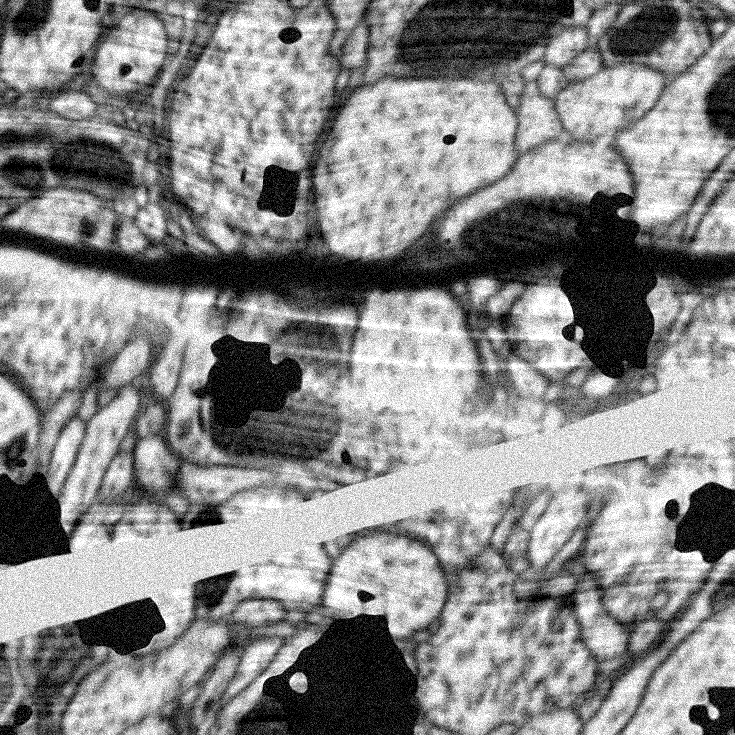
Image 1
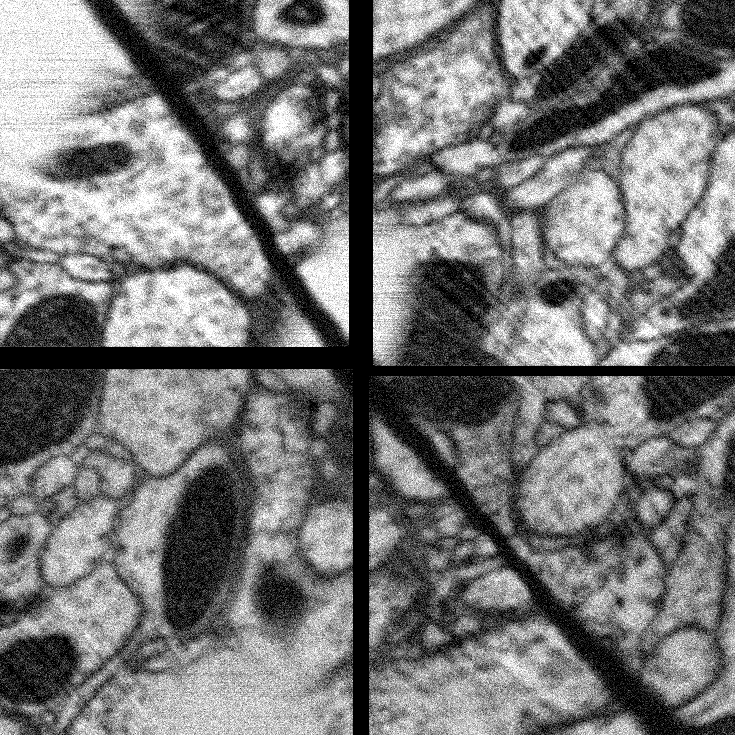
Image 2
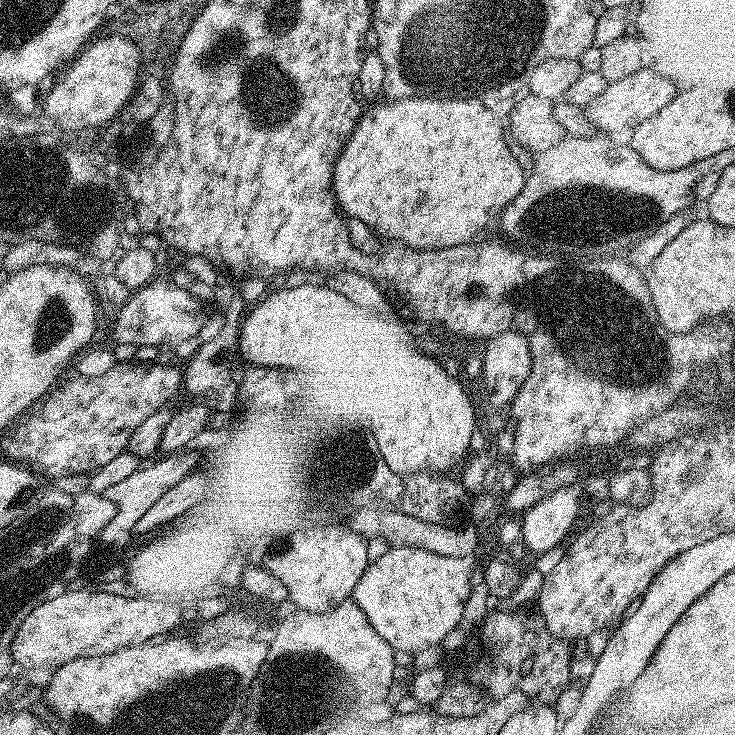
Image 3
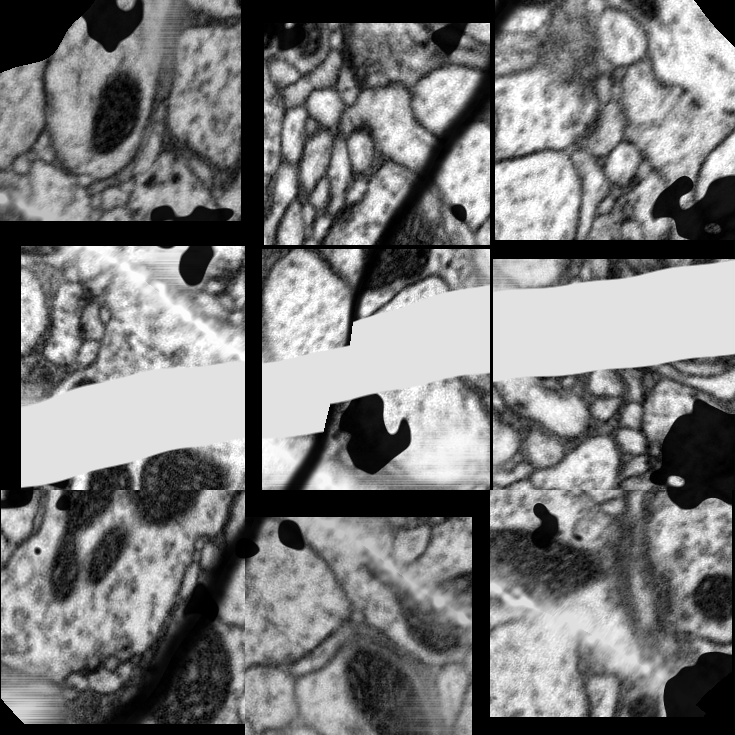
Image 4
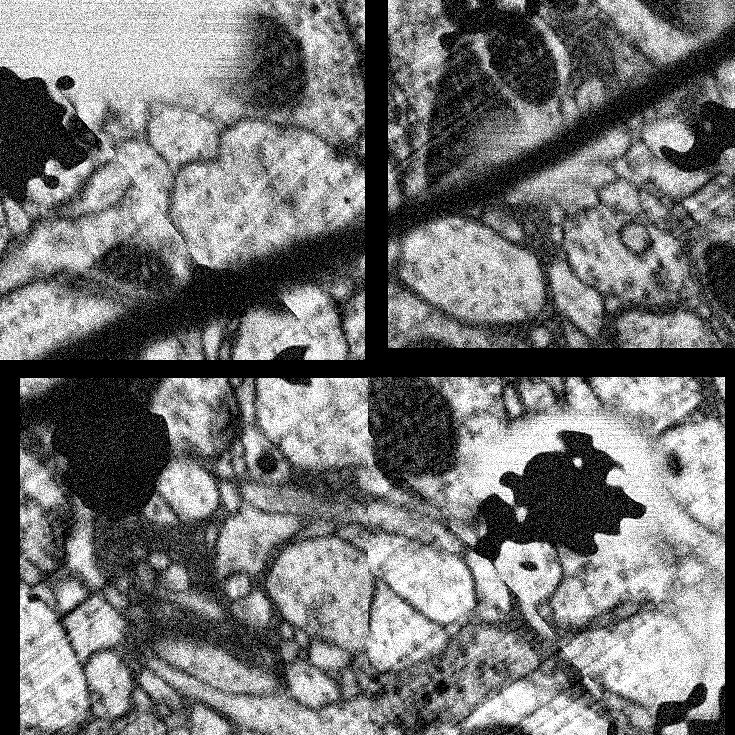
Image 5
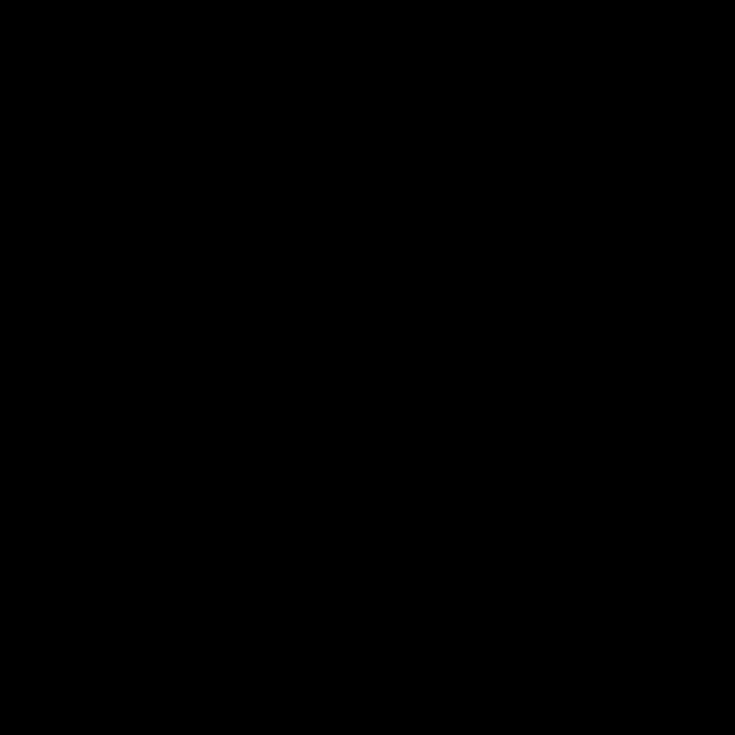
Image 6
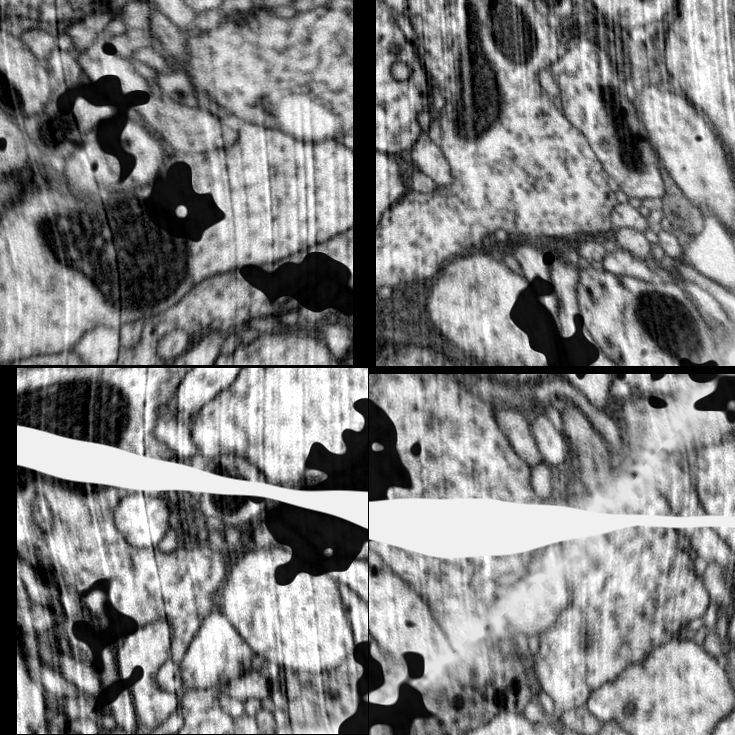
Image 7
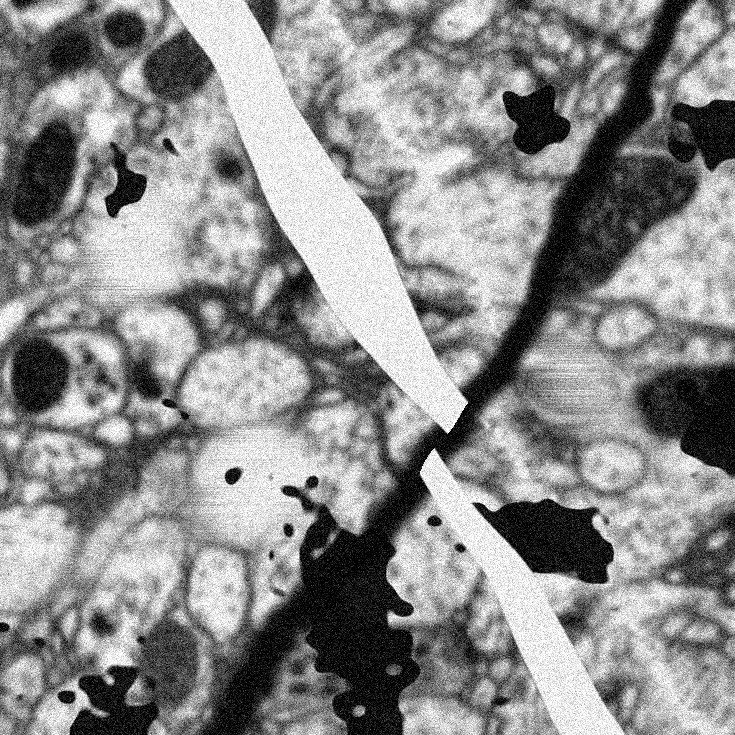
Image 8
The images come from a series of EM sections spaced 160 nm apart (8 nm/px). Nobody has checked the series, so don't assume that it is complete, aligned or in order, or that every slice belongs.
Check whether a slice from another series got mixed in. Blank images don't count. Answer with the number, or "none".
none

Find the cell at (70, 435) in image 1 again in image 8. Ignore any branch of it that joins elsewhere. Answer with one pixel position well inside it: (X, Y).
(159, 334)

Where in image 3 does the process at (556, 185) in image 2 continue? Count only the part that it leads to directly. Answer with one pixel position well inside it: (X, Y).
(184, 495)

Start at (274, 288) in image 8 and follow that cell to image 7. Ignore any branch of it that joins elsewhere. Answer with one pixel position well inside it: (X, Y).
(428, 157)

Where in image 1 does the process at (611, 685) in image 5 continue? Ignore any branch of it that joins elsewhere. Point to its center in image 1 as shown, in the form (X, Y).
(110, 698)

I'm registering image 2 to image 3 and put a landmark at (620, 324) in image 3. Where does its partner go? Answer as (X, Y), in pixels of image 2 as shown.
(280, 634)

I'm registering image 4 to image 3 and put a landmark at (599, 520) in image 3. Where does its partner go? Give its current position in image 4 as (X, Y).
(634, 477)

